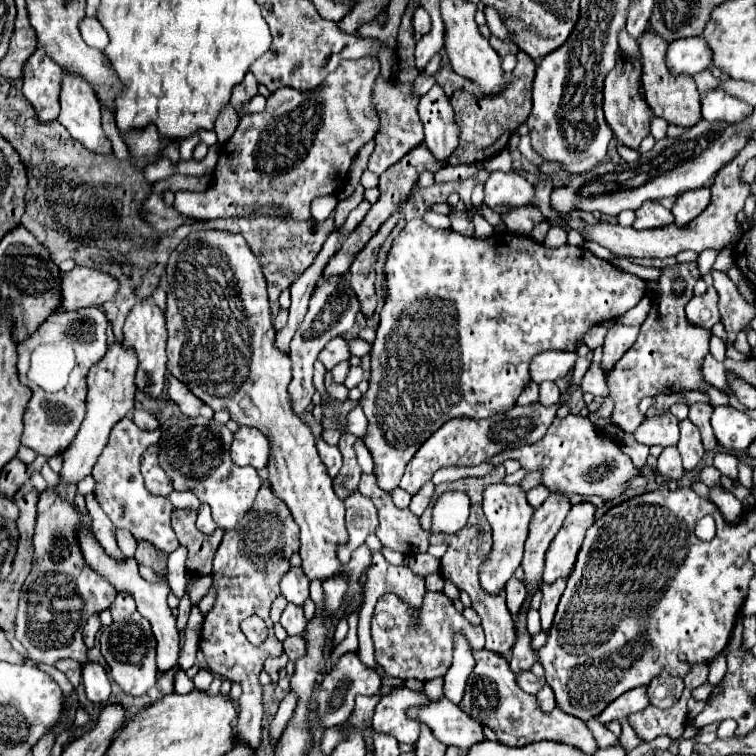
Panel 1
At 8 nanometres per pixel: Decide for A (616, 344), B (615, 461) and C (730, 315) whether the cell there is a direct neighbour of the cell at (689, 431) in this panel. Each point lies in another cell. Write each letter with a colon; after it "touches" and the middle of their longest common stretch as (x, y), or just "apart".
A: apart
B: apart
C: apart

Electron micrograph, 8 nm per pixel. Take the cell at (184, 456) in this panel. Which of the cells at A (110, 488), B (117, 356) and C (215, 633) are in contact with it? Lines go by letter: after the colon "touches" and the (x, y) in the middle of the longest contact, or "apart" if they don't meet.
A: touches (161, 434)
B: apart
C: touches (249, 511)

